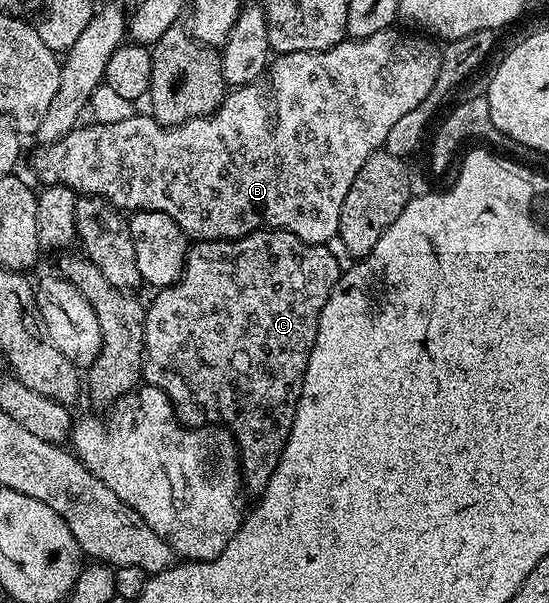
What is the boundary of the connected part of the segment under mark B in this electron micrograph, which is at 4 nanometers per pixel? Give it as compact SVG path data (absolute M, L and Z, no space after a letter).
M396 27L383 29L363 39L345 39L334 47L322 51L294 51L279 54L269 64L263 79L257 79L251 85L237 85L231 91L225 92L223 103L210 117L190 119L181 125L159 125L156 118L151 115L145 117L133 115L105 125L91 123L92 125L77 127L54 143L40 145L37 153L32 157L32 169L36 172L37 179L44 185L65 185L77 195L101 197L121 211L142 209L162 211L162 215L170 215L170 219L174 219L174 223L178 223L178 227L182 227L182 231L196 241L221 241L221 239L253 233L256 229L281 229L290 231L290 235L298 235L298 239L306 243L325 244L340 232L342 203L346 203L346 191L350 191L350 183L354 183L354 175L362 171L362 163L366 163L370 155L383 150L386 135L390 135L390 127L395 127L398 119L404 118L409 111L414 111L414 107L418 107L418 103L422 103L422 99L430 95L438 79L441 46L427 36L417 35L412 31L399 33L398 29Z

